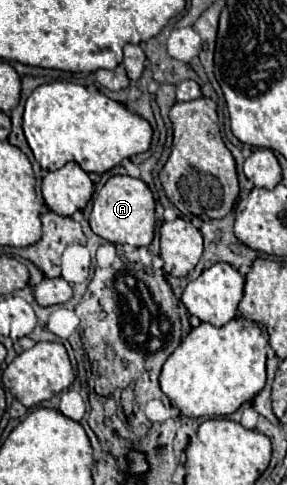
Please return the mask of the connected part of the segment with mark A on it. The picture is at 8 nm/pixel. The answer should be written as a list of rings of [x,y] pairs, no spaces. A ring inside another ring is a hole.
[[[112,176],[94,193],[92,202],[90,226],[100,238],[112,244],[130,246],[148,246],[152,242],[156,228],[156,201],[146,182],[132,176]]]

